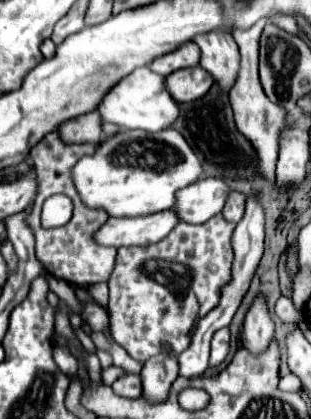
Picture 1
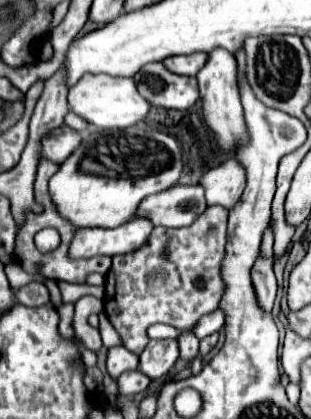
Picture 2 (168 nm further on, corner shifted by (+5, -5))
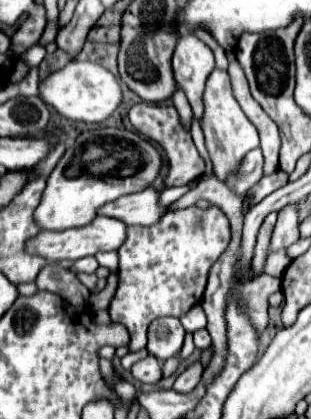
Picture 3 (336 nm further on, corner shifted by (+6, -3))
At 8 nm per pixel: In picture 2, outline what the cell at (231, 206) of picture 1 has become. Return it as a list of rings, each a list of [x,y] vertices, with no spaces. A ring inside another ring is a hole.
[[[231,157],[219,167],[209,169],[199,185],[205,187],[207,205],[221,205],[225,209],[231,209],[245,189],[245,167]]]

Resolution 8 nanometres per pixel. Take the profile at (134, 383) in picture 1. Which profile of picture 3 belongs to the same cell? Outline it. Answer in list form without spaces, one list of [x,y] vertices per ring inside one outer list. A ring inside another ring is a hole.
[[[148,355],[146,359],[138,361],[136,365],[132,365],[132,377],[140,383],[156,383],[160,381],[162,375],[162,365],[158,359],[154,359],[152,355]]]

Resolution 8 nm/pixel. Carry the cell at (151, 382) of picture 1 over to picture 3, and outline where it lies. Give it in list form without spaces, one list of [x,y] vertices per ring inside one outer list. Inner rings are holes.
[[[160,317],[148,329],[148,353],[156,359],[170,359],[178,355],[184,341],[184,327],[176,317]]]

